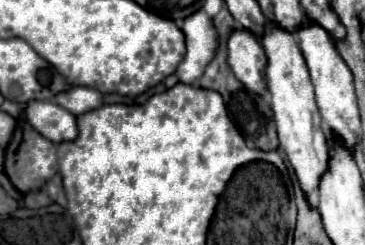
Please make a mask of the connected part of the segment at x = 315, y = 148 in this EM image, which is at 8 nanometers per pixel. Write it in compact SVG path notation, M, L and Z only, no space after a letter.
M268 24L266 36L260 38L262 48L268 58L266 74L268 74L268 92L270 92L270 102L272 102L272 112L276 118L278 126L278 138L280 144L298 176L300 188L308 200L314 200L314 192L320 186L320 178L324 170L328 170L328 160L332 158L330 152L330 142L326 138L324 126L322 126L322 116L316 106L314 98L314 86L310 82L310 74L304 62L304 56L300 54L300 48L294 40L294 36L276 24Z

